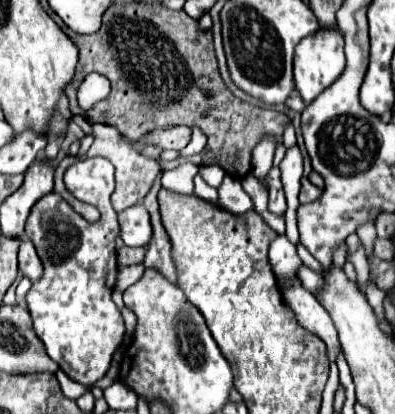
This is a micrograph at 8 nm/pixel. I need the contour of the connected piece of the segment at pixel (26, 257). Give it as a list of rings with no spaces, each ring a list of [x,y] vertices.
[[[24,238],[22,244],[20,244],[18,260],[20,260],[20,272],[24,276],[28,276],[32,282],[36,282],[42,276],[42,262],[40,262],[40,258],[36,254],[34,244],[28,238]]]

